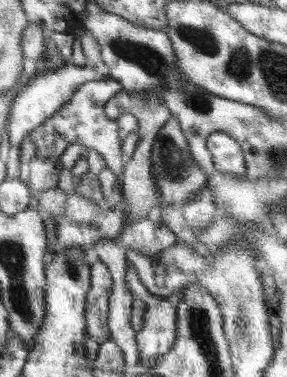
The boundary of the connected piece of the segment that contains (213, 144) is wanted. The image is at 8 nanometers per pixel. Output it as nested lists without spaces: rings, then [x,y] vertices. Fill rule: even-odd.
[[[214,132],[205,141],[215,170],[238,178],[245,176],[245,158],[240,143],[225,132]]]

